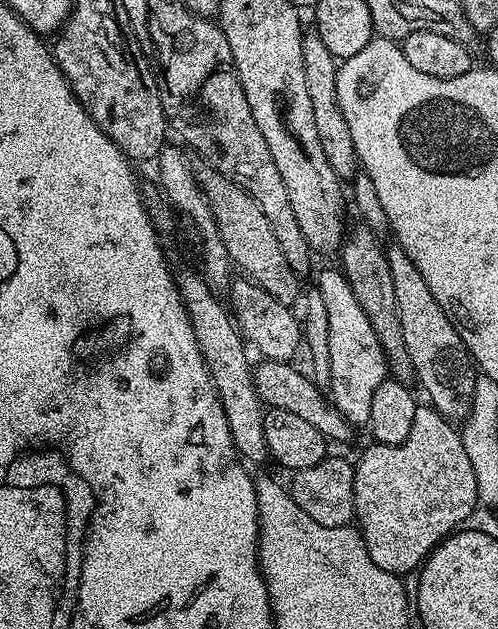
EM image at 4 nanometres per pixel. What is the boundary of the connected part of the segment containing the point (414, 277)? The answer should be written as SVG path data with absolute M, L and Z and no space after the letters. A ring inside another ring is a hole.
M391 248L386 251L389 274L393 275L397 314L401 318L401 338L405 338L405 350L409 350L414 379L419 379L420 386L427 391L430 407L452 422L461 422L472 408L471 395L475 389L477 365L467 353L465 342L461 342L461 334L457 334L437 298L433 298L429 286L425 286L421 270L413 266L402 248Z

